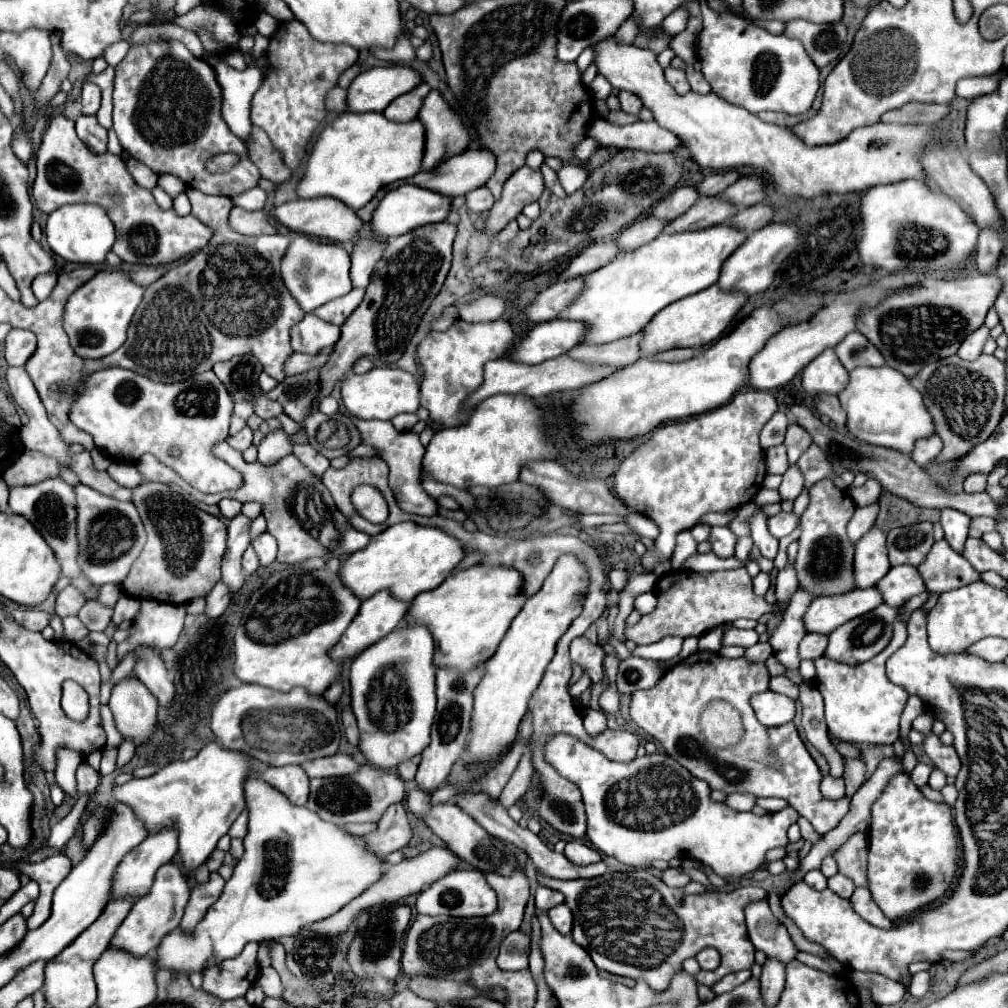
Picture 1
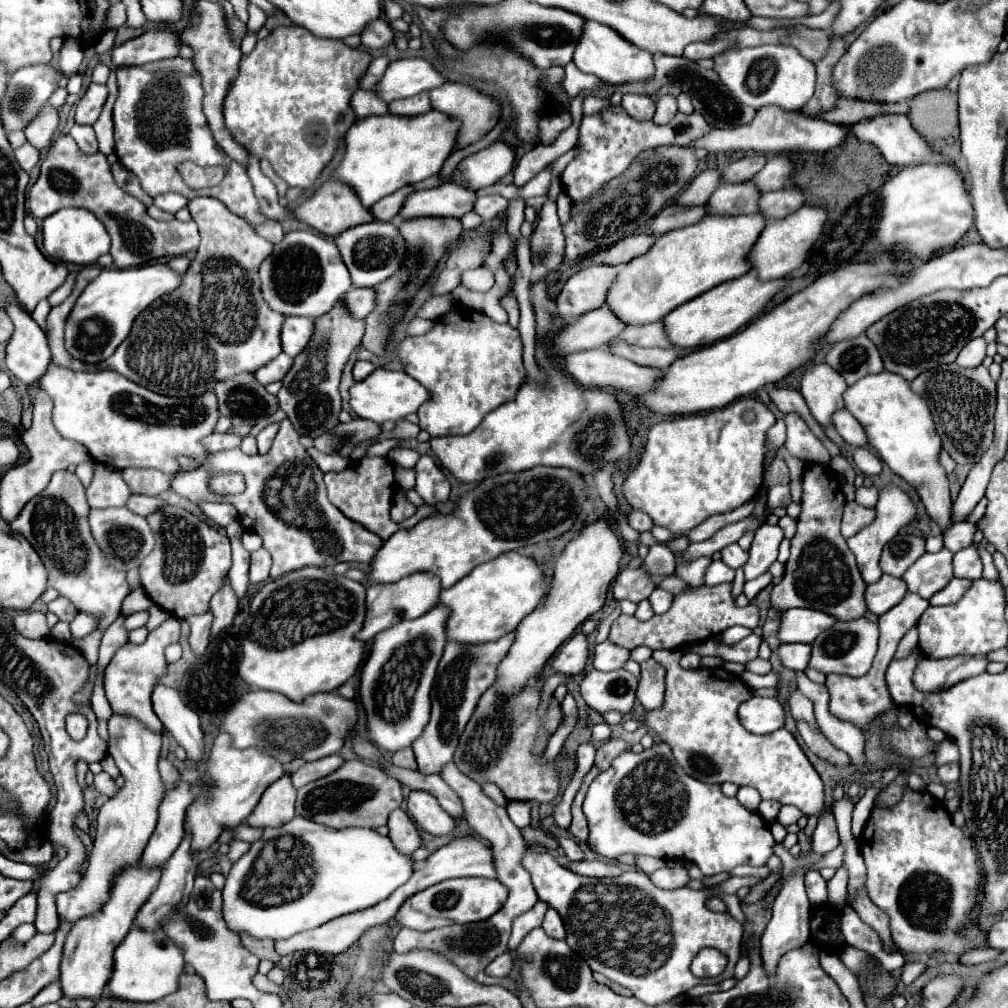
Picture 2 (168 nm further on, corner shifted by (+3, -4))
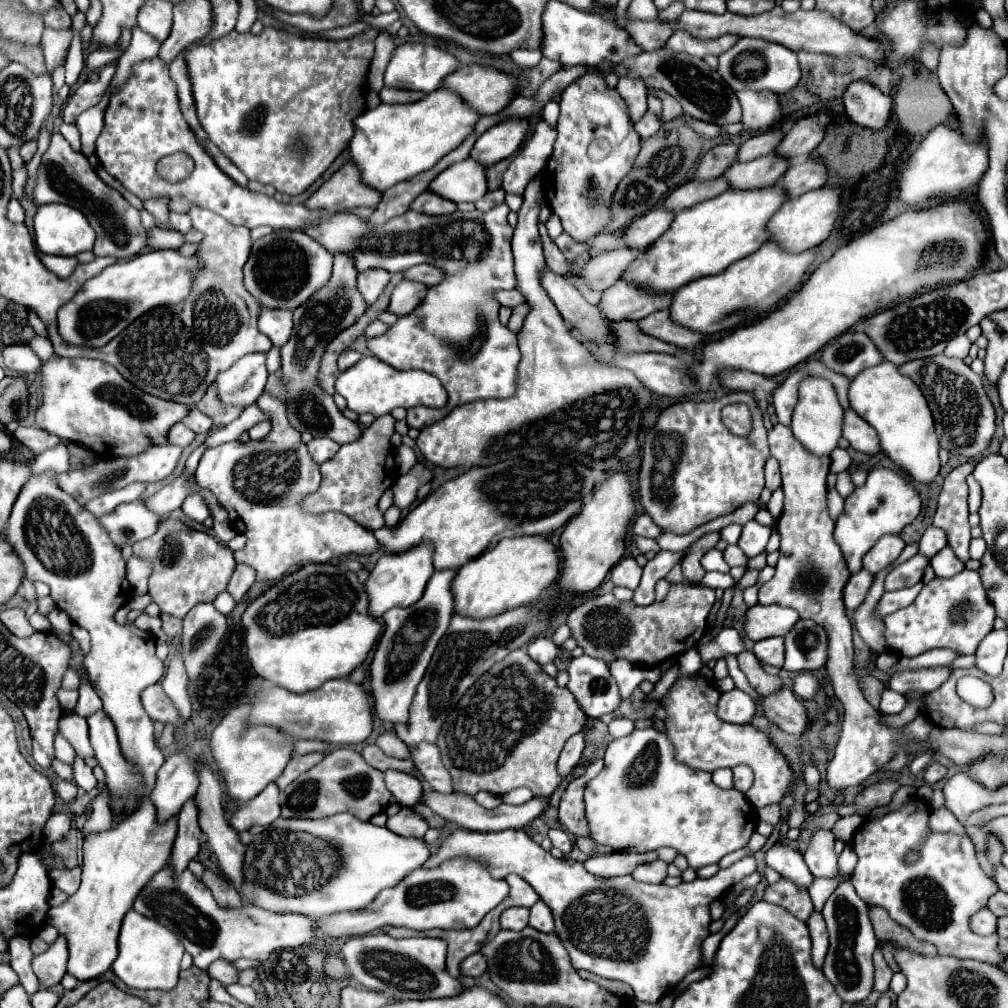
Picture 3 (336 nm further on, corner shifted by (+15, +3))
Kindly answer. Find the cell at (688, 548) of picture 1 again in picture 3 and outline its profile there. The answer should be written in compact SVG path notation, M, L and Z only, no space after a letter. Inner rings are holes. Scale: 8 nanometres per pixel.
M708 532L708 534L700 536L692 546L688 546L686 556L682 558L682 572L684 572L684 576L686 576L688 582L698 584L704 578L706 570L700 566L700 558L708 550L712 550L718 540L720 540L720 532Z

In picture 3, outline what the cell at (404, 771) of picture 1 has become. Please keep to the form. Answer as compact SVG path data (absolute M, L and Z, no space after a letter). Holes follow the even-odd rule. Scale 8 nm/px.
M394 730L380 734L378 740L376 740L376 746L378 746L384 754L388 754L388 756L392 756L392 758L410 758L408 746L396 736Z

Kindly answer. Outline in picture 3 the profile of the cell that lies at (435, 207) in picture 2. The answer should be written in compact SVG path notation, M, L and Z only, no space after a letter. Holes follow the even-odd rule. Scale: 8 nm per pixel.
M462 160L446 168L438 178L432 180L432 192L452 200L452 202L476 202L488 192L486 166L478 160Z

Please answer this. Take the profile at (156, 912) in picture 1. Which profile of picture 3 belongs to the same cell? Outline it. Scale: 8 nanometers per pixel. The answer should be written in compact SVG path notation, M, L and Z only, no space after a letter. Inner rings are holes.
M190 798L178 814L178 836L170 856L170 862L176 872L182 872L188 866L188 862L198 854L200 836L202 830L198 826L198 806L196 800Z

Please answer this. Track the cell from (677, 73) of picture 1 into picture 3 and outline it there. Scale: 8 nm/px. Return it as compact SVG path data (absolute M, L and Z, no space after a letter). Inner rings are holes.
M646 112L644 118L638 124L634 124L634 128L642 140L648 140L648 136L652 136L660 128L660 124L662 124L660 118L656 118L652 112Z

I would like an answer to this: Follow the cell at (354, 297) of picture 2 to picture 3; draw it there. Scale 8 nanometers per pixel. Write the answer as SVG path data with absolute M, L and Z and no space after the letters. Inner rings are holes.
M370 268L370 270L364 270L360 272L358 276L358 288L364 296L364 300L368 304L376 302L376 298L382 294L382 290L386 288L386 284L390 282L390 272L384 272L382 268Z

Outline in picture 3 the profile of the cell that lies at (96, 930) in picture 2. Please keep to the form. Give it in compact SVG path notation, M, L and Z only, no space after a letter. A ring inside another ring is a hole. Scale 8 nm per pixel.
M144 800L138 810L114 828L84 836L82 884L64 904L50 908L46 922L56 926L68 940L68 972L78 980L92 980L104 974L118 956L118 932L124 914L132 908L138 892L154 872L160 872L172 854L176 838L176 816L158 822L156 806Z

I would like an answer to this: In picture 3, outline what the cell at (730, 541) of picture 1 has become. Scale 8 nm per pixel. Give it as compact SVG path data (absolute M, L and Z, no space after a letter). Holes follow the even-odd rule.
M728 546L724 550L724 560L730 564L730 566L744 566L748 564L748 558L744 556L744 552L738 548L738 546Z

